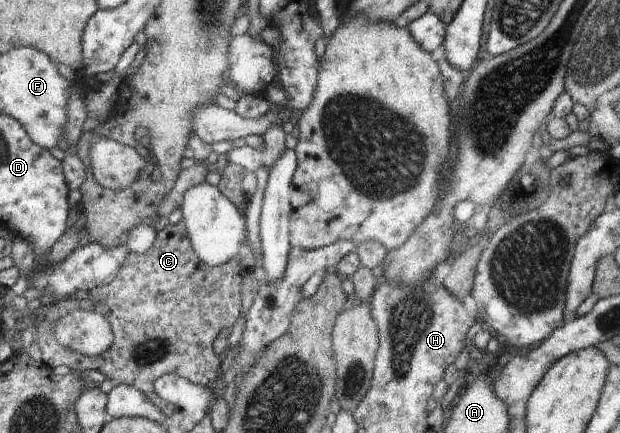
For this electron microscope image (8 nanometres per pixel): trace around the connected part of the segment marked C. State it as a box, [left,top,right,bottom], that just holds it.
[35,220,251,417]

